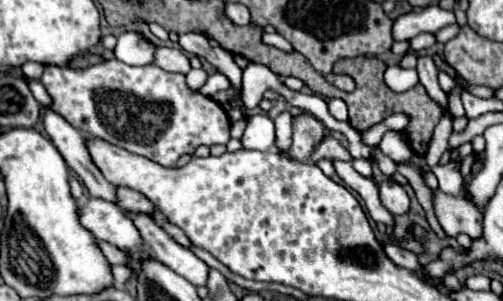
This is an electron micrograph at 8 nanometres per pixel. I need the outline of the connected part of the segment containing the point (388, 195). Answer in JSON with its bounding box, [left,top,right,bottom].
[378,181,410,215]

